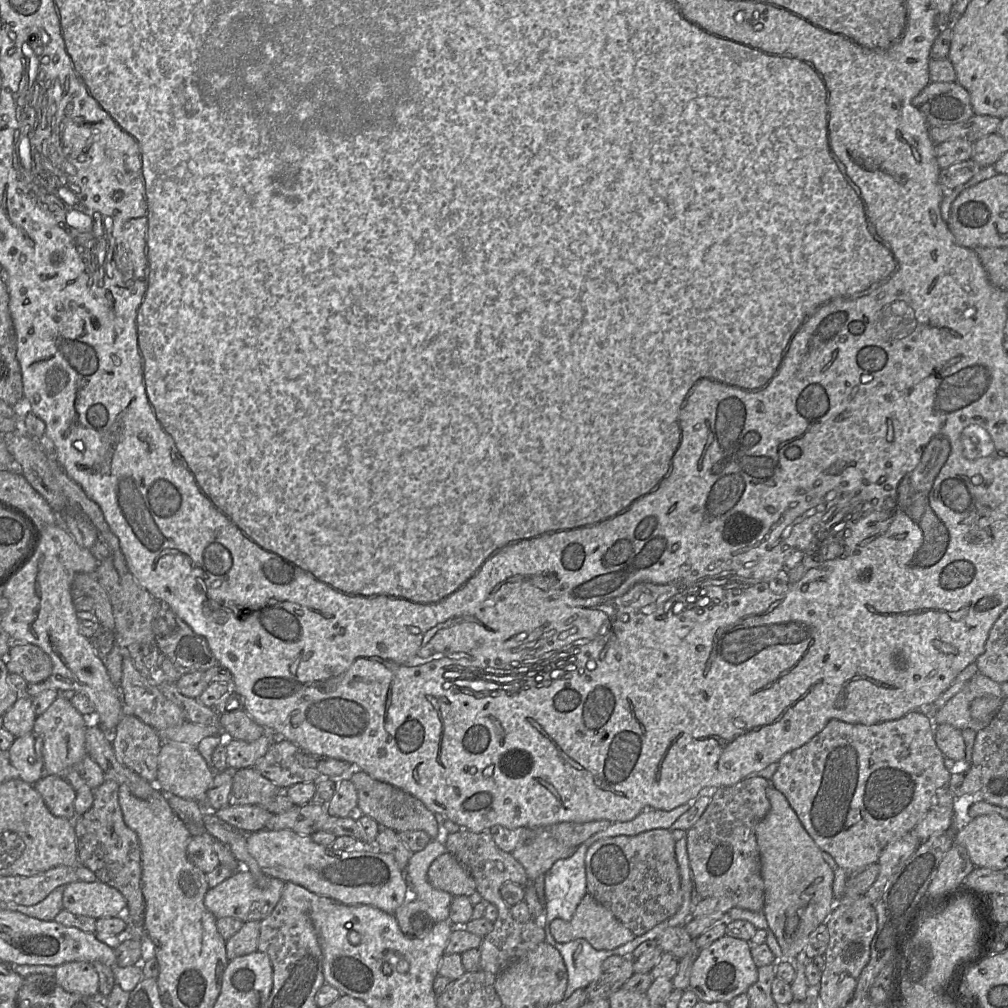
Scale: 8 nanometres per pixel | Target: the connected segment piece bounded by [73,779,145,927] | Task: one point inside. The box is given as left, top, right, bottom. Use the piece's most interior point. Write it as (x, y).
(105, 844)

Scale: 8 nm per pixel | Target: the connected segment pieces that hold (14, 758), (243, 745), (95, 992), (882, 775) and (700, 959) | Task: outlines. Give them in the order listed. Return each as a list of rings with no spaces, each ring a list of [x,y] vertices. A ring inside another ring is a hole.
[[[33,733],[15,738],[8,750],[8,758],[18,771],[19,779],[26,783],[34,785],[44,775],[43,760],[36,753]]]
[[[266,729],[263,735],[253,742],[229,738],[225,742],[227,769],[253,767],[276,740],[277,735],[272,730]]]
[[[72,961],[56,967],[56,982],[66,992],[99,998],[99,976],[85,961]]]
[[[911,711],[902,718],[873,725],[852,724],[841,720],[831,720],[809,742],[786,753],[778,762],[778,768],[771,779],[771,785],[785,795],[803,827],[817,846],[822,851],[831,855],[837,865],[843,868],[849,875],[859,872],[872,863],[877,863],[881,852],[890,842],[910,833],[932,808],[933,797],[937,789],[948,786],[949,784],[950,772],[945,768],[945,757],[935,742],[934,723],[931,717],[925,714],[926,712]]]
[[[725,934],[709,947],[699,951],[692,965],[689,989],[696,995],[698,1001],[728,1004],[738,995],[747,993],[757,979],[758,967],[752,959],[749,943]]]

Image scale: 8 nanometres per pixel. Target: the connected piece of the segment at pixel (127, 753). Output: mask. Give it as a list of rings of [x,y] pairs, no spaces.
[[[125,714],[115,731],[109,732],[108,735],[118,761],[155,785],[158,773],[158,756],[161,749],[161,739],[157,731],[135,715]]]

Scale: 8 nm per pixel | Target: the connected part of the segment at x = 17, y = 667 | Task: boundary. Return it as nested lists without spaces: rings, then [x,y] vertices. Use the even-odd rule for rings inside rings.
[[[13,643],[6,657],[7,670],[22,676],[27,683],[41,683],[52,674],[52,661],[40,647]]]

